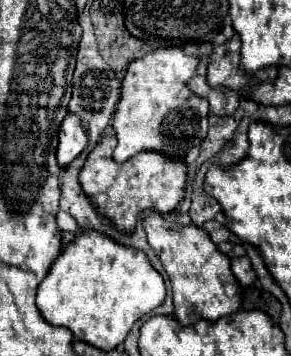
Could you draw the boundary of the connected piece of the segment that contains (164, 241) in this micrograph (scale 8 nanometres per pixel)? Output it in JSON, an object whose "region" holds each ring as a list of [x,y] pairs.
{"region":[[[152,211],[144,219],[144,231],[148,235],[148,243],[160,255],[162,265],[170,277],[174,291],[174,317],[182,325],[192,325],[198,319],[218,321],[220,317],[238,311],[240,283],[230,269],[230,257],[218,251],[202,227],[194,223],[178,225],[174,221],[166,221],[158,211]]]}

